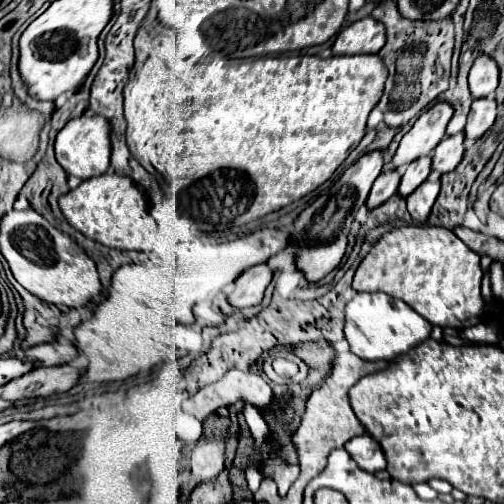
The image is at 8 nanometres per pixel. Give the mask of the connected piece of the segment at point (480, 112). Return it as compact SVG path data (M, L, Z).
M493 97L485 99L475 99L467 117L467 127L465 127L465 137L469 139L479 139L485 135L487 129L495 123L497 117L497 103Z

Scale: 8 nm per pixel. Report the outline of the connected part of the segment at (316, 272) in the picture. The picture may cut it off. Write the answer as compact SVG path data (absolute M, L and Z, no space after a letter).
M381 151L365 153L357 163L353 163L341 175L339 181L333 183L329 193L325 193L319 199L315 199L293 221L289 245L295 247L293 257L297 261L297 269L305 275L305 279L309 283L321 281L323 277L327 277L331 271L335 271L341 265L341 261L345 257L345 251L347 251L347 243L349 243L351 223L353 223L353 217L355 217L353 211L357 211L365 203L373 181L381 173L381 167L383 167Z

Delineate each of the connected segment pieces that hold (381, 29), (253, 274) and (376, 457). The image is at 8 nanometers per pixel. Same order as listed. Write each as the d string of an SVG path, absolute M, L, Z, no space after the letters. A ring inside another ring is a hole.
M365 17L351 23L337 35L333 43L333 55L379 53L385 41L385 25L373 17Z
M255 265L247 269L235 283L237 289L227 295L227 301L231 307L253 307L263 299L263 289L269 285L273 273L271 269L263 265Z
M359 435L353 437L351 441L345 443L345 449L353 457L353 461L367 473L375 473L385 469L385 457L383 451L379 449L377 441L373 441L369 435Z

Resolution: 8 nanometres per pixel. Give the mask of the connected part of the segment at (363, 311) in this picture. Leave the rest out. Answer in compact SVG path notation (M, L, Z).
M357 293L345 309L345 339L351 353L365 361L391 361L425 341L431 335L431 329L433 325L415 309L385 293Z

